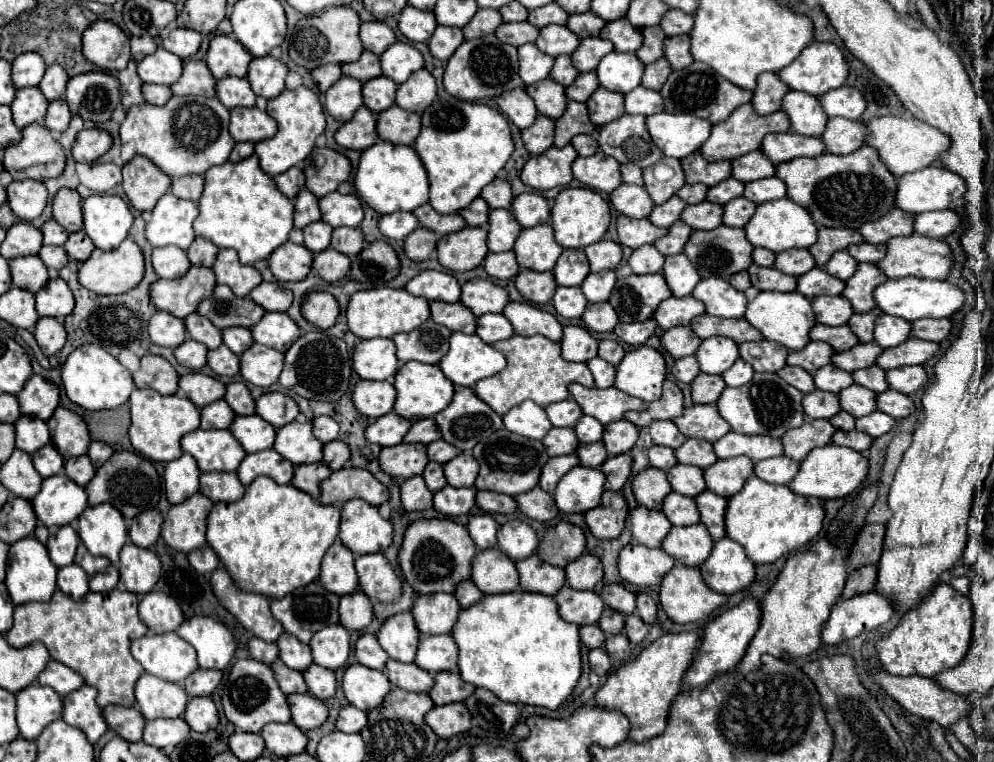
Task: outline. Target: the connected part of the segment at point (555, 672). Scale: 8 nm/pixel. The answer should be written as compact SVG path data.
M512 591L484 595L468 609L460 609L452 629L458 645L458 671L462 681L492 691L508 703L556 709L578 683L580 635L578 627L560 619L554 597Z

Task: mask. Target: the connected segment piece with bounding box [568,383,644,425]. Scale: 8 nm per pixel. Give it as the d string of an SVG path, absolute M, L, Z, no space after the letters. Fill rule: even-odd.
M568 385L568 391L572 399L582 407L584 415L592 415L602 425L608 425L612 421L620 421L626 411L642 411L644 401L630 397L616 387L610 389L586 389L582 385Z

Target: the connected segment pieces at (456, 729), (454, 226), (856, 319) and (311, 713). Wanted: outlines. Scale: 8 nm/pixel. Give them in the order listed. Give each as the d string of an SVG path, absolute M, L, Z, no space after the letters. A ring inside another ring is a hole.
M464 703L432 707L432 711L428 711L424 721L442 739L450 739L452 735L458 735L470 729L470 715Z
M422 205L412 211L418 217L418 223L426 229L436 232L438 235L448 235L460 231L466 223L460 215L440 215L430 209L430 205Z
M872 309L868 313L854 313L848 321L848 327L852 329L852 333L858 337L860 343L868 343L872 341L872 333L874 333L874 319L880 315L878 309Z
M308 693L288 695L288 705L292 711L292 723L302 731L310 731L310 729L320 727L328 717L324 701L314 699Z

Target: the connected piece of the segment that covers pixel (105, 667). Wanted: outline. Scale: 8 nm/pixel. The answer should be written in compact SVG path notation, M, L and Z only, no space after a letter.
M114 589L108 593L92 593L90 591L80 601L68 599L62 591L54 591L54 595L48 603L24 603L24 605L14 607L14 625L6 633L6 641L8 641L8 645L12 645L16 649L26 647L32 641L44 643L54 661L64 663L72 671L80 673L80 677L84 679L86 685L92 685L98 689L98 697L96 697L98 707L106 707L106 705L128 707L128 705L134 705L134 685L136 685L138 677L144 673L144 669L136 663L136 659L132 659L130 641L146 635L146 631L148 631L138 617L136 603L138 603L138 597L134 593L120 591L120 589Z

